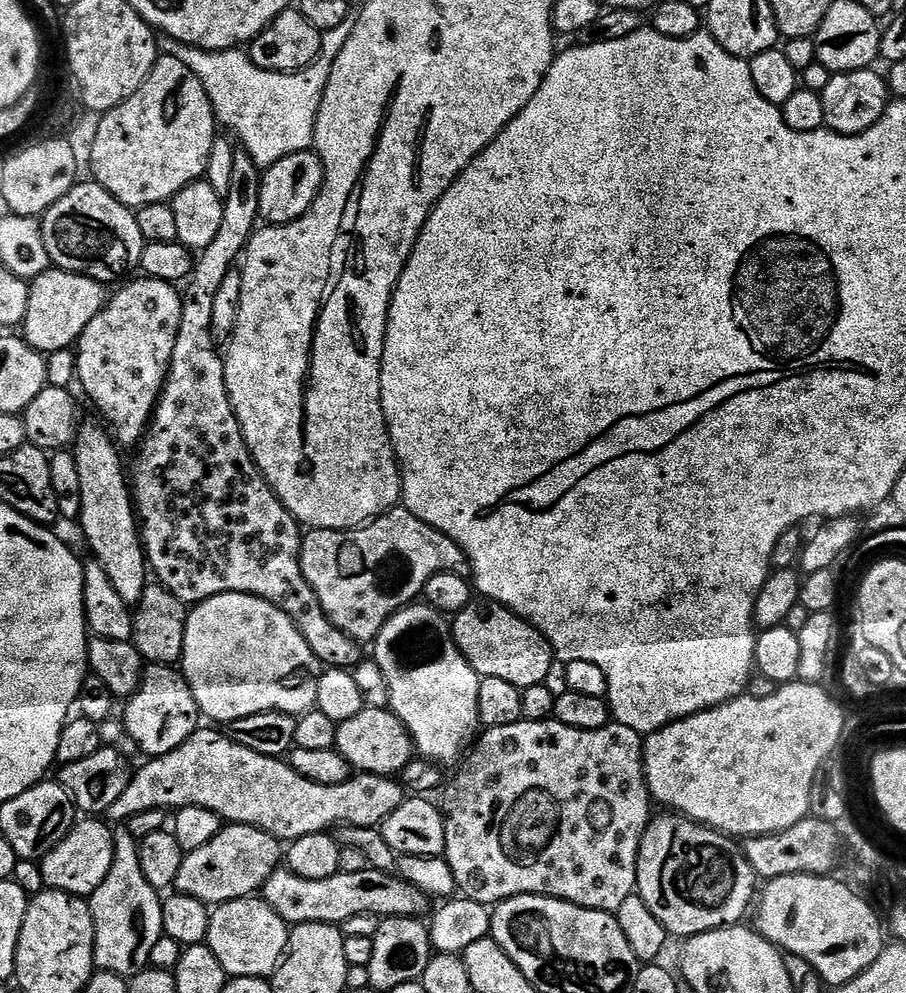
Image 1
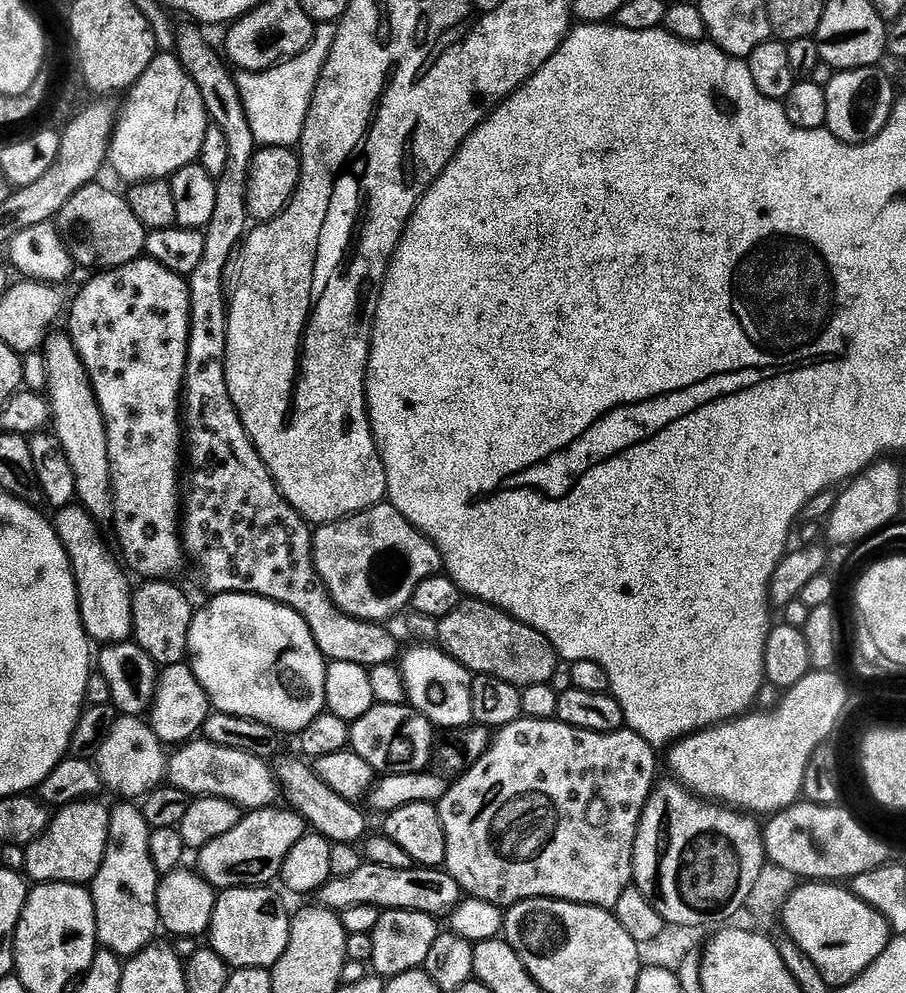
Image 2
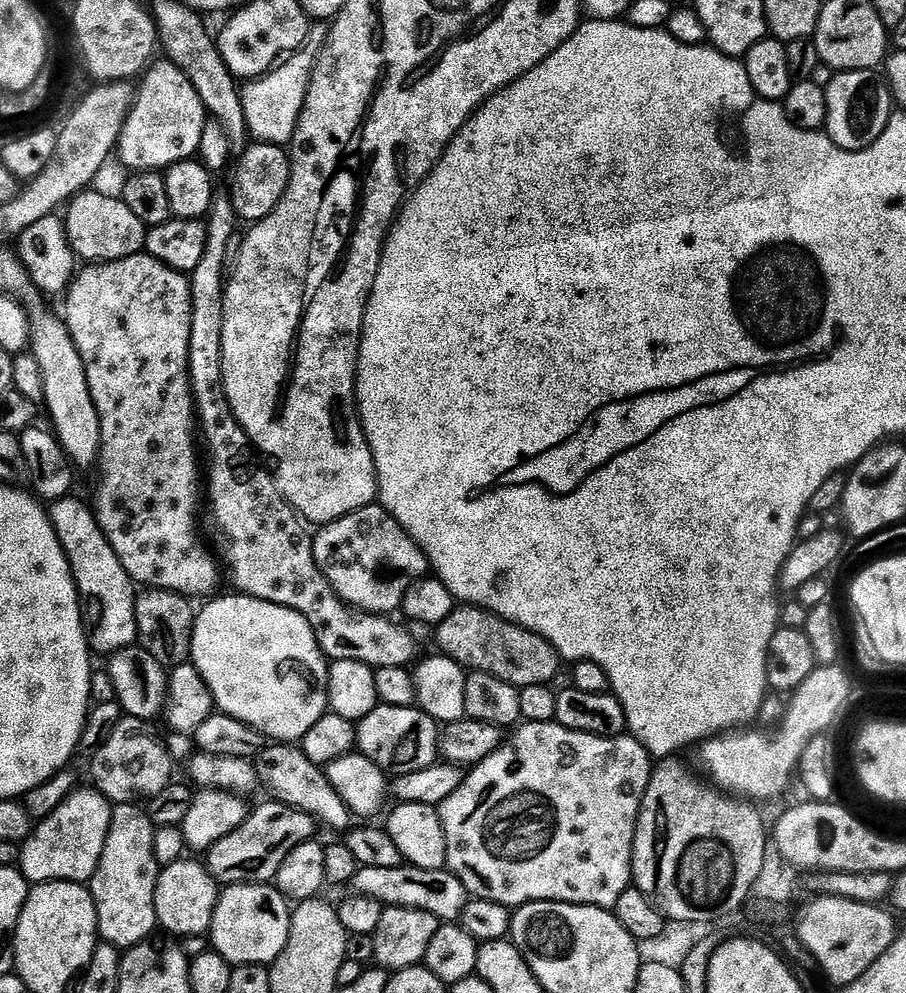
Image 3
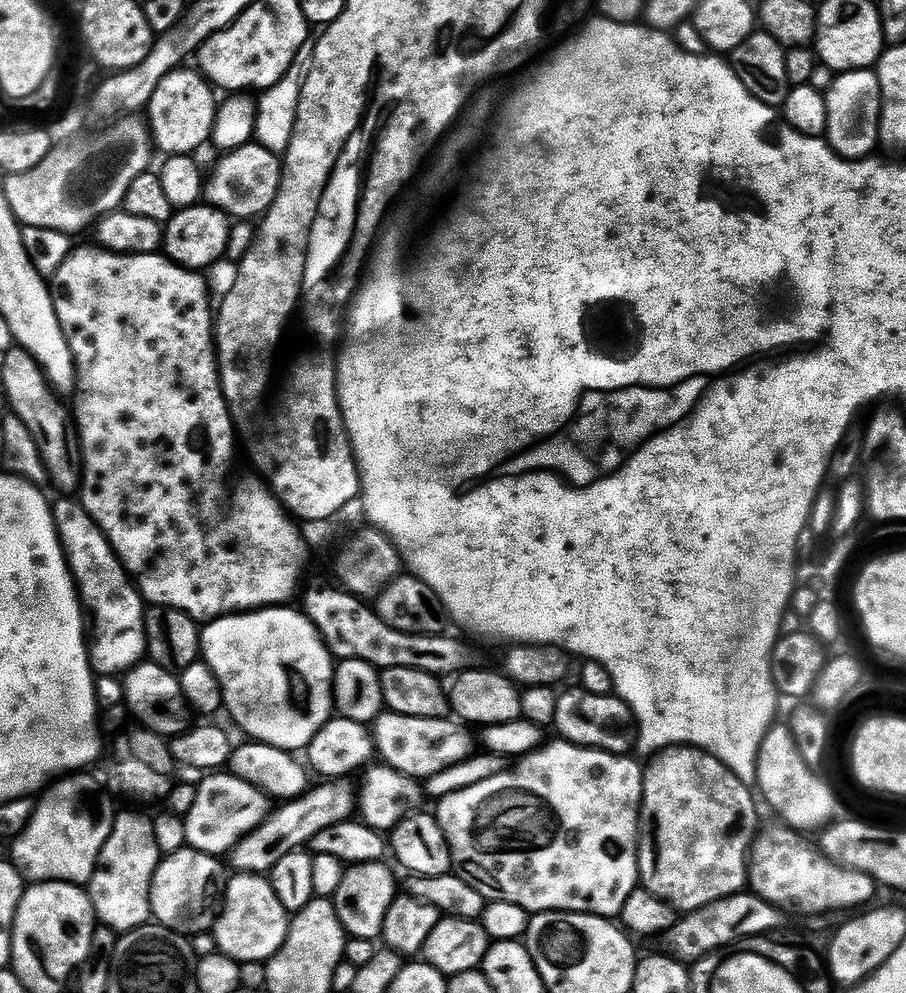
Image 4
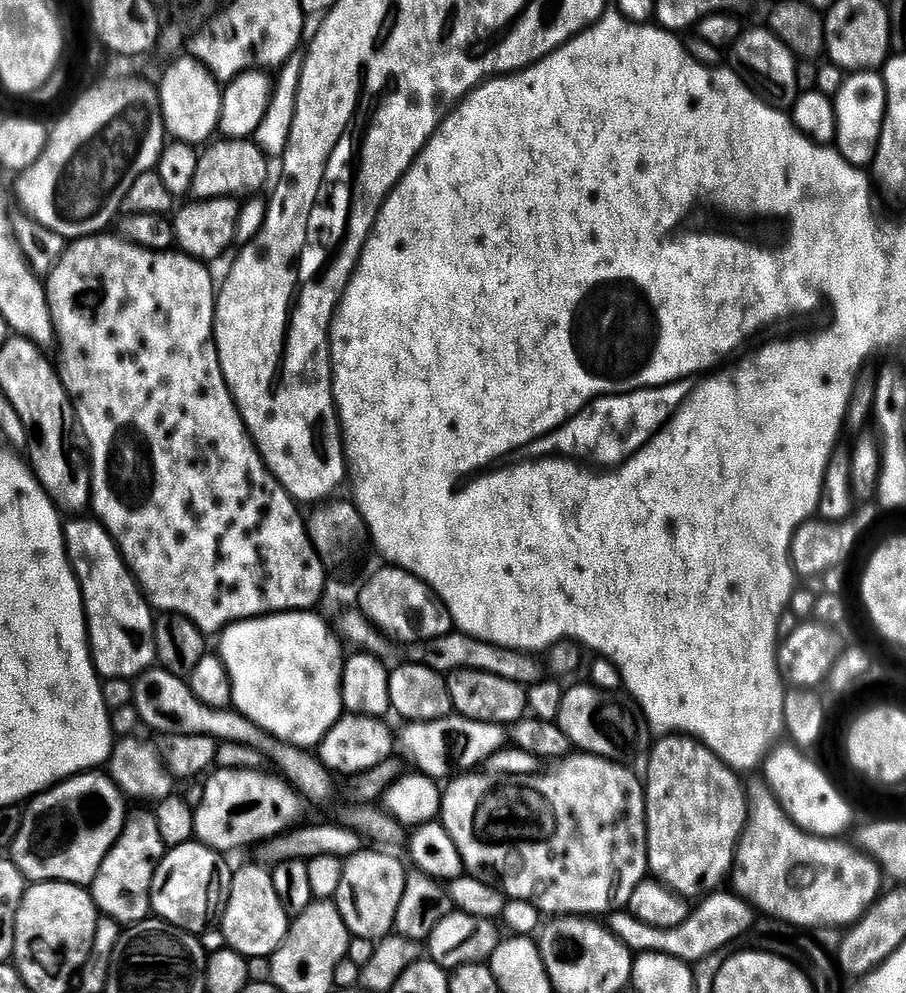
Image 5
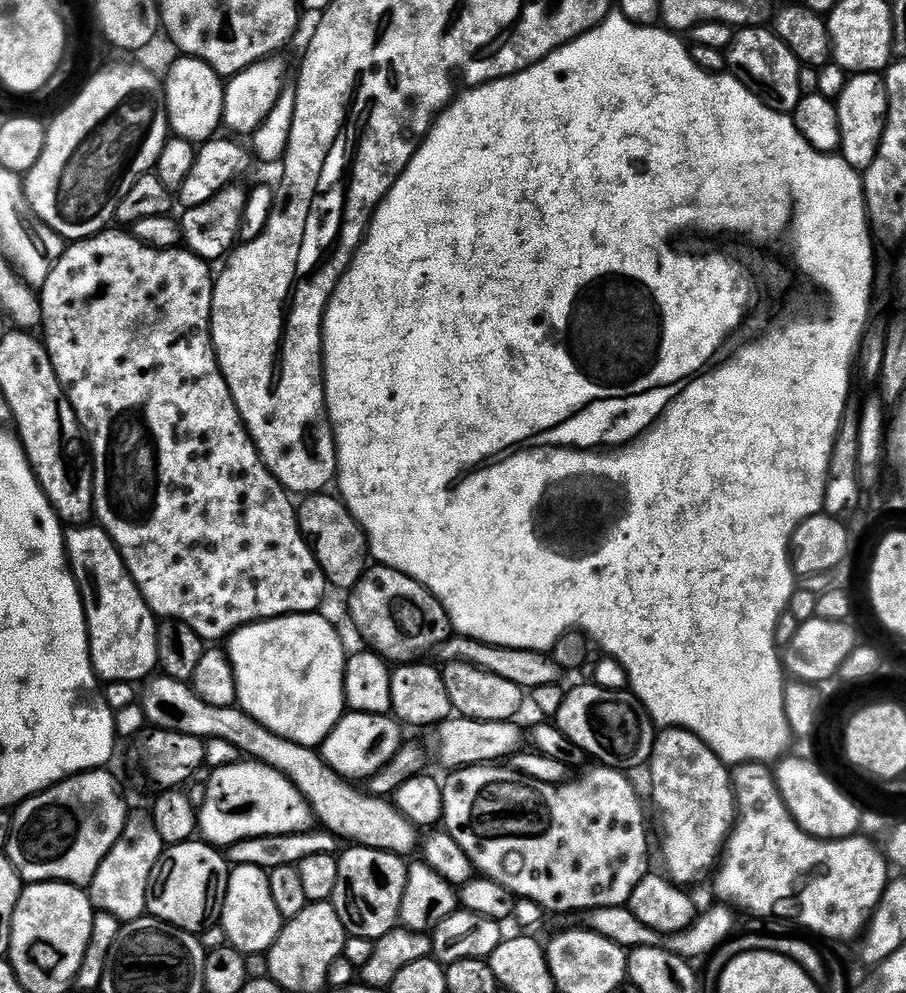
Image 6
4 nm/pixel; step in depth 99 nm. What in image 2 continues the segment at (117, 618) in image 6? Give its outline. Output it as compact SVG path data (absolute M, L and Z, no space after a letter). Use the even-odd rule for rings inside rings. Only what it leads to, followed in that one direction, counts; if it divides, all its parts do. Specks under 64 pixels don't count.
M69 506L55 513L54 527L72 563L76 593L80 599L80 617L89 640L100 646L127 641L132 636L134 588L128 585L129 573L118 560L116 562L107 542L100 537L101 525L83 506Z

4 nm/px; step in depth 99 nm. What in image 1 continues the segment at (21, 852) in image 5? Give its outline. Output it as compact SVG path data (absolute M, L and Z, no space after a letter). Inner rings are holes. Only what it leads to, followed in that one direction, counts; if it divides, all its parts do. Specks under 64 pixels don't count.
M100 818L77 819L67 834L45 853L39 865L44 883L49 889L69 892L71 896L88 898L94 890L98 890L98 886L102 886L102 878L110 874L110 866L114 862L114 832L113 829L108 829L102 821L104 820Z

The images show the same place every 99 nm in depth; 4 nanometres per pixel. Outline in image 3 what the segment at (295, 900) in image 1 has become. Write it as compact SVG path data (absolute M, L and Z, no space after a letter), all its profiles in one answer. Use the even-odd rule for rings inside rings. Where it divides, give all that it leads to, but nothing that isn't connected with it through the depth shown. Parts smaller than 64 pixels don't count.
M411 866L360 868L356 873L354 886L359 893L372 896L380 904L394 908L417 908L434 914L441 922L459 921L470 899L466 886L462 886L462 882L453 872L444 868L438 870L422 870Z

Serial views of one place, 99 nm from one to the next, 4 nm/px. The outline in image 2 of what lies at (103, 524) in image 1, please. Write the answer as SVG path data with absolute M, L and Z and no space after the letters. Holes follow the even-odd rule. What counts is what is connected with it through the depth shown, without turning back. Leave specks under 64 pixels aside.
M49 335L42 349L48 370L46 396L51 403L51 427L62 442L62 450L66 450L66 458L70 458L70 466L74 466L79 503L96 521L111 521L114 516L112 467L108 457L108 439L102 410L98 406L88 371L80 361L71 335L56 335Z

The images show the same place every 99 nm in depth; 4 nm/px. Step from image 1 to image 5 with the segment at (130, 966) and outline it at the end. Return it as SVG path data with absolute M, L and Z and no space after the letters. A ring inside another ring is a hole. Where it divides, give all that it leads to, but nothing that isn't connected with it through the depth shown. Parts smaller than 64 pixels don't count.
M155 811L127 813L122 834L106 854L94 882L90 886L92 900L107 919L121 926L149 919L152 912L152 883L156 867L166 849L158 831Z

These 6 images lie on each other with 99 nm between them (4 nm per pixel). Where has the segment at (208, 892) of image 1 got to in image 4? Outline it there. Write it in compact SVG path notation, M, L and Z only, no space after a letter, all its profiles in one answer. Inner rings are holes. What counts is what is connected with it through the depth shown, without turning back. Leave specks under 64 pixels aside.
M332 778L322 782L318 788L306 791L299 799L291 799L281 803L280 809L273 811L268 819L237 842L230 853L235 871L240 874L268 874L286 854L299 852L305 846L311 845L312 840L322 830L330 830L330 826L340 824L344 820L353 819L358 808L358 792L355 787L348 785L344 778Z

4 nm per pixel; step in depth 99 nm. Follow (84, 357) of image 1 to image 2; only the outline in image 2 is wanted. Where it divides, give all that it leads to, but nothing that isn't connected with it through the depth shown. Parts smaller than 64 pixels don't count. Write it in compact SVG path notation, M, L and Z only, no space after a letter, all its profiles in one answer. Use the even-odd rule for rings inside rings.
M141 258L130 262L126 266L121 268L110 268L101 271L88 285L85 286L81 292L76 292L74 299L80 303L80 344L77 346L78 354L80 355L80 361L86 366L88 371L88 377L92 383L92 389L96 395L96 401L98 406L102 410L102 418L104 419L104 425L106 426L106 438L108 439L108 457L110 458L110 466L112 467L112 494L114 497L114 525L116 524L116 532L120 535L120 546L125 551L123 561L127 564L127 567L131 569L133 573L137 572L138 575L144 576L140 578L168 578L171 577L171 572L179 566L180 560L182 561L182 530L181 519L178 517L178 471L182 466L182 393L184 390L184 375L186 374L186 362L188 361L188 327L190 326L190 294L188 293L187 279L178 274L174 274L170 270L166 270L166 266L162 266L157 260L151 258Z

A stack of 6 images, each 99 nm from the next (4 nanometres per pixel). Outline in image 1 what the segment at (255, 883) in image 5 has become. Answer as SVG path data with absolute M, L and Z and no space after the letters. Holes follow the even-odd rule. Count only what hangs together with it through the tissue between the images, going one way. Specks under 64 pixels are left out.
M255 895L219 905L208 917L208 949L222 962L229 977L271 977L288 951L290 928L268 901Z

